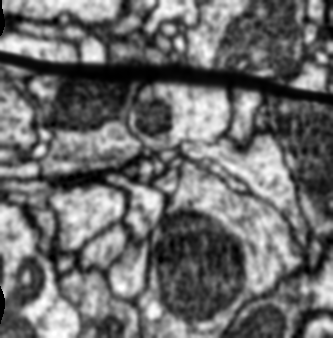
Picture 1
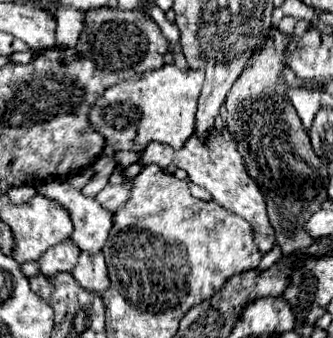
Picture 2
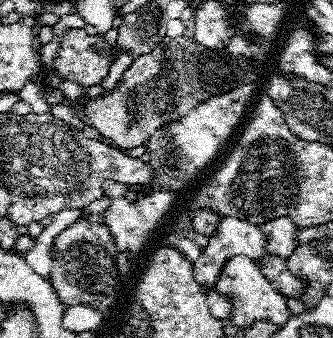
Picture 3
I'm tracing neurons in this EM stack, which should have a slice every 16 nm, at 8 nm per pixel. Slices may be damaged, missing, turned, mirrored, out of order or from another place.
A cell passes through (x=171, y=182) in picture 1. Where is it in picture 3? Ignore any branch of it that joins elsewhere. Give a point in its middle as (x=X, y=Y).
(x=205, y=222)

